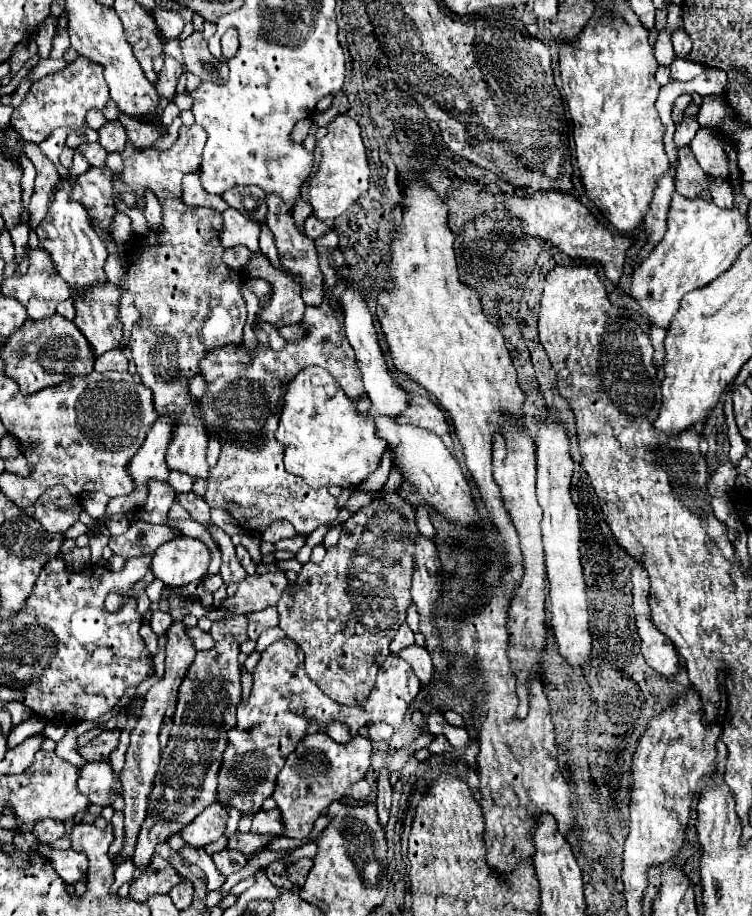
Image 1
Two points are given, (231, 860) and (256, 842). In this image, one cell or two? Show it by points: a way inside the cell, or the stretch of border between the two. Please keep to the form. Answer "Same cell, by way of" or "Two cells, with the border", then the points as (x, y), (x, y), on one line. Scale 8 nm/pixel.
Two cells, with the border (227, 848), (230, 850), (237, 850), (238, 852), (244, 853), (246, 856), (249, 857)

